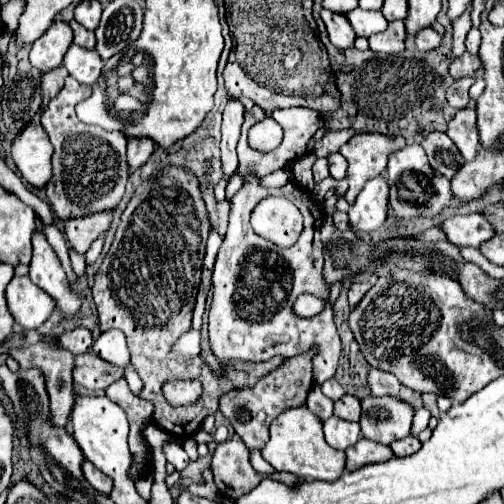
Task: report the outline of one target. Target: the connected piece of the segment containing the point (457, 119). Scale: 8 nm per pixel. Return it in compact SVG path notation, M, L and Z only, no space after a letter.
M472 106L458 110L454 114L454 118L448 124L446 134L460 148L466 162L472 162L476 158L476 152L480 148L480 138L478 138L478 128L476 128L476 110Z

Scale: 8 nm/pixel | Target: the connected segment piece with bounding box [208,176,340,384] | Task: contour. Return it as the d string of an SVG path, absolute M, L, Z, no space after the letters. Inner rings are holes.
M248 176L246 184L232 196L230 200L230 222L228 222L228 230L226 236L222 240L222 246L218 250L218 258L216 258L216 266L214 266L214 276L212 276L212 308L210 308L210 344L214 354L220 358L220 364L240 358L240 360L252 360L252 362L262 362L262 360L270 360L272 356L282 356L282 358L292 358L298 356L302 352L308 352L316 346L316 354L312 356L312 368L314 368L314 382L322 384L328 378L332 378L336 374L336 366L338 366L338 358L340 358L340 338L332 320L332 306L328 302L330 296L330 288L326 286L324 280L324 248L320 242L320 220L324 218L324 212L318 204L314 204L308 196L294 192L298 190L296 184L288 182L282 188L262 188L258 184L258 178ZM266 196L284 196L290 202L294 202L298 206L298 210L304 216L304 232L300 234L300 240L296 242L296 246L292 248L280 248L272 242L266 242L264 238L260 238L252 226L250 226L250 212L252 208ZM300 294L312 294L316 298L322 298L326 302L324 310L316 316L310 318L302 318L294 312L294 302Z

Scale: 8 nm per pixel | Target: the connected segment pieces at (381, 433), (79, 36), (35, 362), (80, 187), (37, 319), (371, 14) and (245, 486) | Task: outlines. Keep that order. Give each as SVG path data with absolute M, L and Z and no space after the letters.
M368 396L362 400L362 436L380 444L392 444L410 434L412 416L414 408L396 396Z
M76 20L70 22L72 30L74 30L74 44L82 46L82 48L88 48L88 50L94 50L96 46L96 36L92 30L86 30L84 26L80 26Z
M46 340L34 344L34 346L28 346L28 348L12 348L10 356L14 360L18 360L20 368L38 368L44 374L46 392L48 392L48 398L50 398L50 416L48 416L48 420L52 422L52 426L64 428L66 422L68 422L68 416L70 416L72 402L74 402L74 392L72 392L74 356L68 354L68 352L62 352L62 350L52 350L52 346L48 346Z
M66 78L64 88L56 98L50 100L46 112L42 114L42 126L50 136L54 146L52 166L54 176L46 184L46 196L50 200L52 212L60 220L78 218L92 214L96 210L112 210L120 204L126 188L126 138L120 132L106 132L98 126L88 126L78 120L74 106L92 94L90 86Z
M14 276L8 284L6 298L14 320L24 330L40 328L54 312L54 300L48 298L48 294L44 294L44 290L40 290L36 284L32 284L28 276Z
M354 8L352 12L344 14L346 20L350 22L352 30L358 34L358 36L364 36L368 38L370 34L376 34L376 32L384 32L388 22L386 18L382 16L382 12L374 12L374 10L360 10L360 8Z
M236 438L218 444L212 456L212 474L214 482L224 498L240 498L254 490L268 474L260 474L250 464L250 450Z

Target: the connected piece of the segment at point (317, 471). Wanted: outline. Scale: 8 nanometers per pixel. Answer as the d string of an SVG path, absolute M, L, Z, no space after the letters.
M306 406L284 410L270 424L270 440L262 448L262 458L274 468L300 476L302 480L336 480L342 476L346 466L346 454L328 446L322 434L322 420L312 414Z

